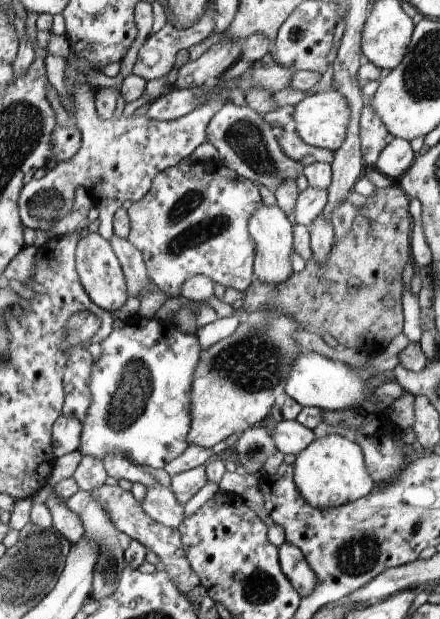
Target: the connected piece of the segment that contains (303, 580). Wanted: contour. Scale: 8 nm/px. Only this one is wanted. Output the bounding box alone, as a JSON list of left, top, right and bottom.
[279,537,319,599]

